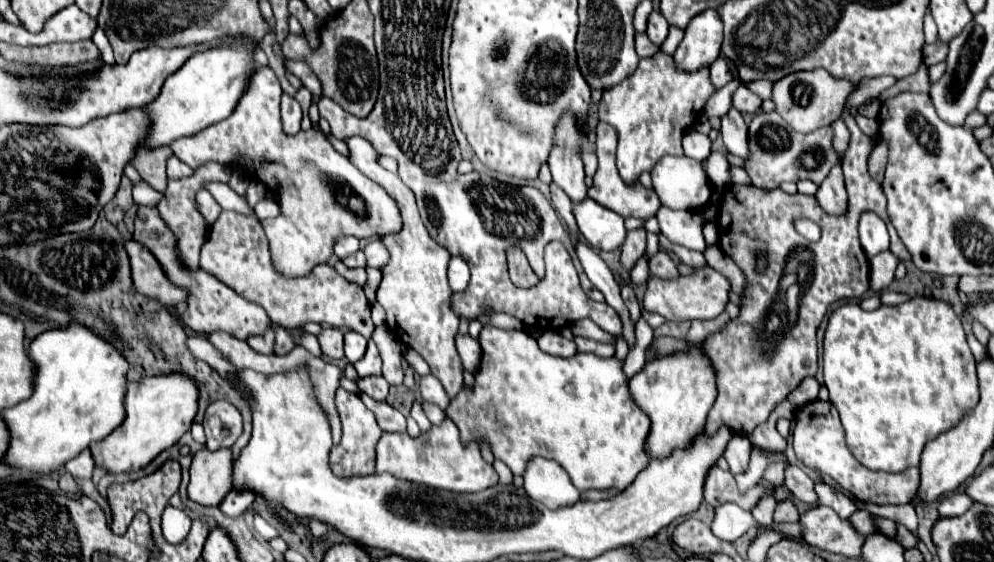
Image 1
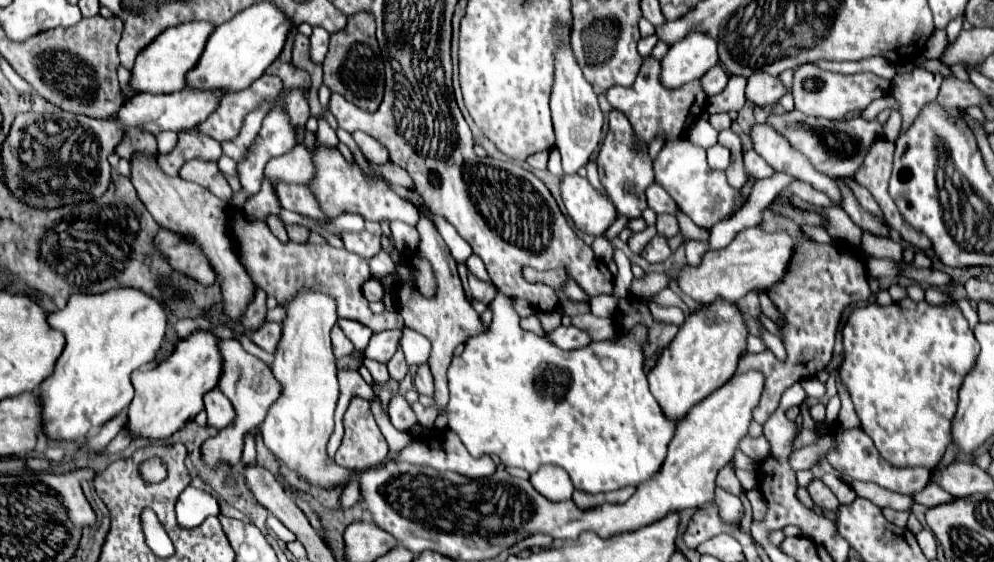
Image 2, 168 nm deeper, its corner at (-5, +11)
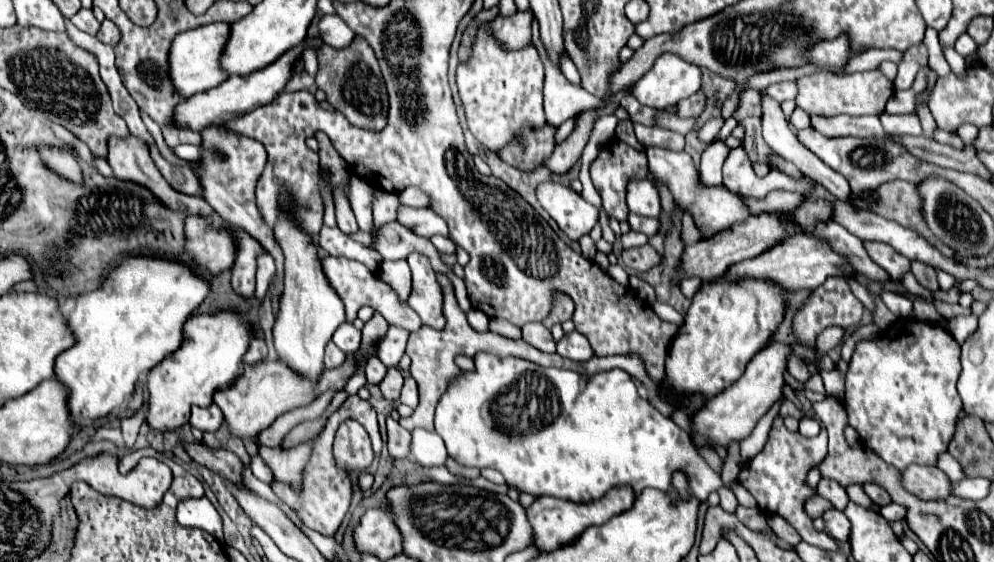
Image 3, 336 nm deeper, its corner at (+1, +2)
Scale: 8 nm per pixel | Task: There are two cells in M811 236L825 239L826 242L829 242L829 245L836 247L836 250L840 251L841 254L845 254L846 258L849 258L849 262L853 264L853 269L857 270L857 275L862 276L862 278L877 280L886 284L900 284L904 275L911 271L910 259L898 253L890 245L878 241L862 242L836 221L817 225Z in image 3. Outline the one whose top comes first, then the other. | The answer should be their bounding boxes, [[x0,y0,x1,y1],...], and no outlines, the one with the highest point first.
[[811,221,889,283],[863,241,911,284]]

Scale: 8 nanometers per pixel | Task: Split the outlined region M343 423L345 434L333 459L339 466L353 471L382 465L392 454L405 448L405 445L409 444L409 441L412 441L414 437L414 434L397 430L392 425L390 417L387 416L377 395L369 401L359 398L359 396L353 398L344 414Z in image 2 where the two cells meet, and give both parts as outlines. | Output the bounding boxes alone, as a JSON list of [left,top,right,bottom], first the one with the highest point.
[[369,395,414,455],[333,396,390,471]]

